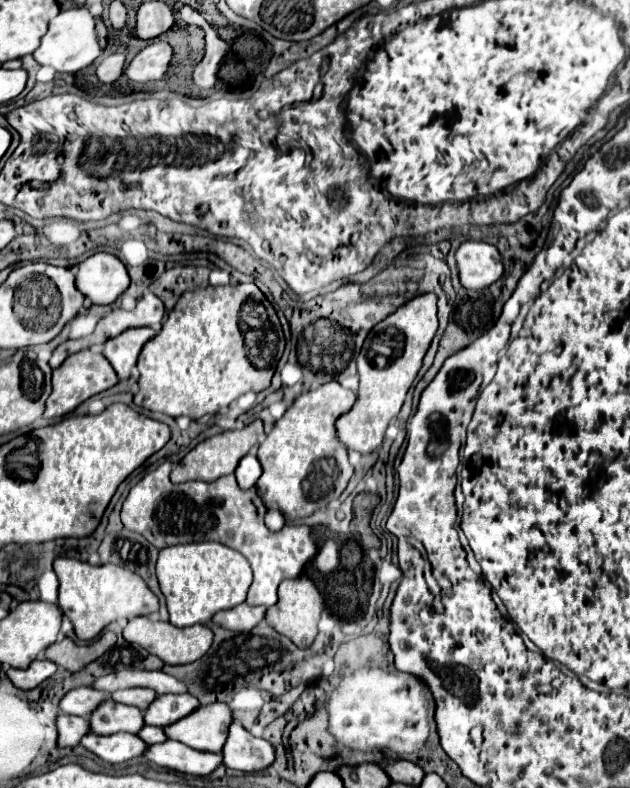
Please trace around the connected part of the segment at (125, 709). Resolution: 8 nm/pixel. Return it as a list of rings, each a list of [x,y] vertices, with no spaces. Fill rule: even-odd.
[[[114,700],[100,704],[90,716],[90,728],[96,734],[116,734],[132,732],[138,734],[144,728],[144,712],[136,706],[126,706]]]

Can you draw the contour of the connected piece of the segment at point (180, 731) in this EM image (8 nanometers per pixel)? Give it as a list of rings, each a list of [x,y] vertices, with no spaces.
[[[214,702],[200,706],[186,718],[164,728],[170,740],[184,742],[194,750],[220,752],[224,740],[228,738],[228,728],[232,724],[232,710],[224,702]]]

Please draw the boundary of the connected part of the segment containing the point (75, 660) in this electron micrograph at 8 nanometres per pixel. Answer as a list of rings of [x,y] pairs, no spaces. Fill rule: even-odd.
[[[104,632],[98,640],[94,640],[92,644],[74,644],[70,638],[62,638],[58,642],[54,642],[48,650],[46,650],[46,658],[50,662],[54,662],[56,666],[62,666],[70,672],[78,672],[82,670],[86,664],[94,662],[96,658],[100,658],[108,648],[112,648],[116,644],[116,634],[114,632]]]

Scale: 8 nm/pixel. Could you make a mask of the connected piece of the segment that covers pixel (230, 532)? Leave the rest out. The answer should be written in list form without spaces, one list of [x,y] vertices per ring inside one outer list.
[[[164,462],[146,474],[128,494],[122,506],[122,522],[128,530],[140,532],[158,550],[174,544],[190,542],[222,542],[238,550],[254,572],[254,582],[246,602],[252,606],[274,606],[276,588],[286,578],[300,576],[304,564],[316,556],[318,546],[312,540],[310,526],[286,524],[280,532],[272,532],[264,524],[264,510],[256,488],[240,490],[236,476],[222,476],[216,482],[170,482],[172,462]]]

